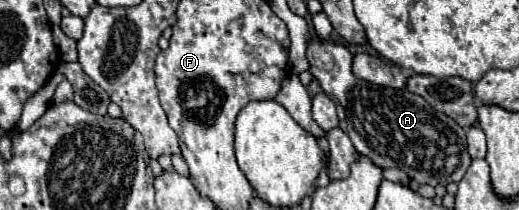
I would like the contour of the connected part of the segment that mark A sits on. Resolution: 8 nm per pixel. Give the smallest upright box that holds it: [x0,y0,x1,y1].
[307,37,471,187]

